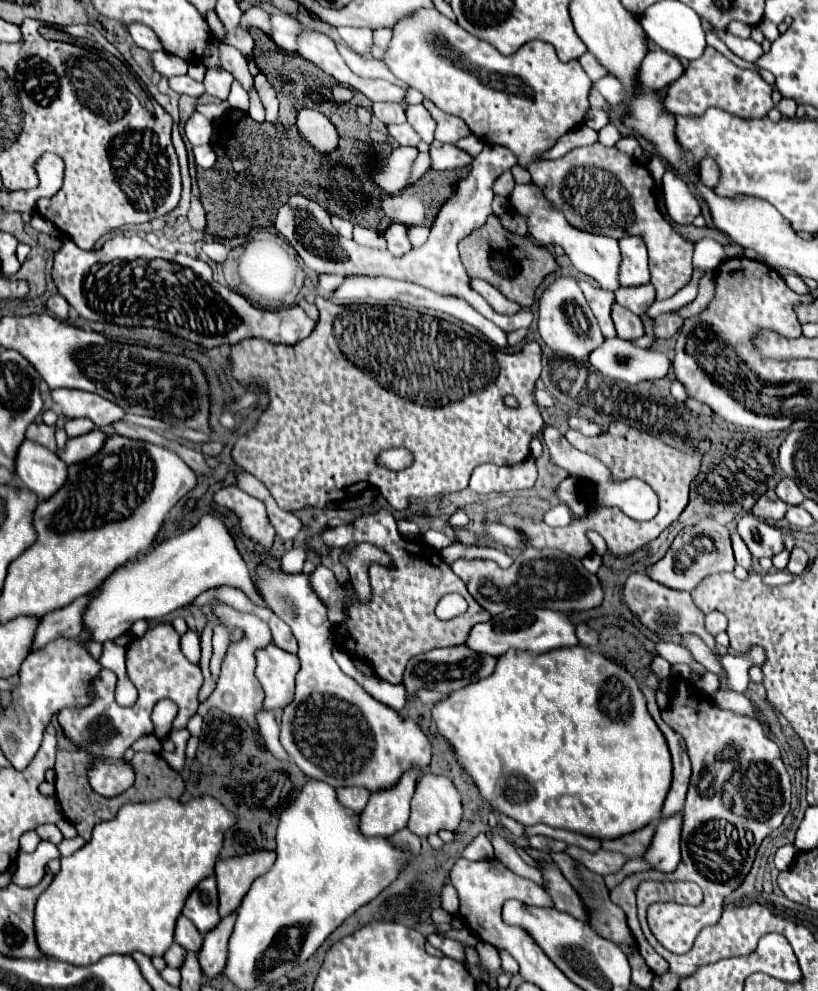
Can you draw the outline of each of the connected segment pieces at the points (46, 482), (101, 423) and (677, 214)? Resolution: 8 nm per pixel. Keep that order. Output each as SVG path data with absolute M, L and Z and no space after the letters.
M25 439L15 459L15 475L39 501L45 501L65 485L67 465L59 461L57 453Z
M53 389L51 391L55 409L67 417L87 417L97 427L107 427L123 417L123 409L103 399L101 395L79 391L79 389Z
M667 171L663 175L663 195L665 195L667 213L671 215L673 221L681 225L691 223L701 213L699 199L693 195L687 183L673 171Z

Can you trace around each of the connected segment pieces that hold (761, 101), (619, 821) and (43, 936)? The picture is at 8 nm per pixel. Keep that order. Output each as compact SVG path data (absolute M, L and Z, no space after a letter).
M707 47L705 53L699 59L689 61L683 75L669 85L665 107L675 115L685 117L701 117L709 107L717 107L741 119L763 119L775 103L771 99L771 85L765 83L757 71L739 69L719 51Z
M583 645L561 647L547 653L529 653L529 651L509 651L505 657L497 659L495 671L491 677L481 679L457 693L451 693L445 701L435 703L431 707L433 719L441 735L457 749L457 757L461 757L461 765L473 773L473 781L481 789L481 795L501 813L513 817L523 825L545 823L551 827L561 827L577 833L585 833L591 837L619 837L621 833L631 833L633 829L641 829L641 825L651 823L661 817L661 807L671 787L671 755L665 745L663 733L657 729L653 717L647 711L645 697L635 681L635 677L627 671L627 667L619 665L607 653Z
M165 797L151 803L121 807L113 821L105 821L93 829L93 839L89 843L71 857L61 857L59 873L45 893L39 895L35 903L35 939L39 951L47 959L77 967L93 965L109 953L139 951L147 957L163 957L173 943L175 921L183 909L185 897L201 879L211 875L223 833L233 825L233 813L225 811L213 797L199 797L189 803Z

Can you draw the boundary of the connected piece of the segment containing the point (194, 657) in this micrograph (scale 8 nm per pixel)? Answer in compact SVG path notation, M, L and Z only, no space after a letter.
M187 631L185 635L181 635L181 649L187 653L187 659L195 665L201 663L201 647L199 647L199 635L197 631Z

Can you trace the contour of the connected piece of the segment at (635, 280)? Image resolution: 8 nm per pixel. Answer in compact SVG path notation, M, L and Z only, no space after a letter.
M623 237L619 241L623 263L619 281L623 287L635 287L649 283L649 261L647 261L647 247L641 237Z

